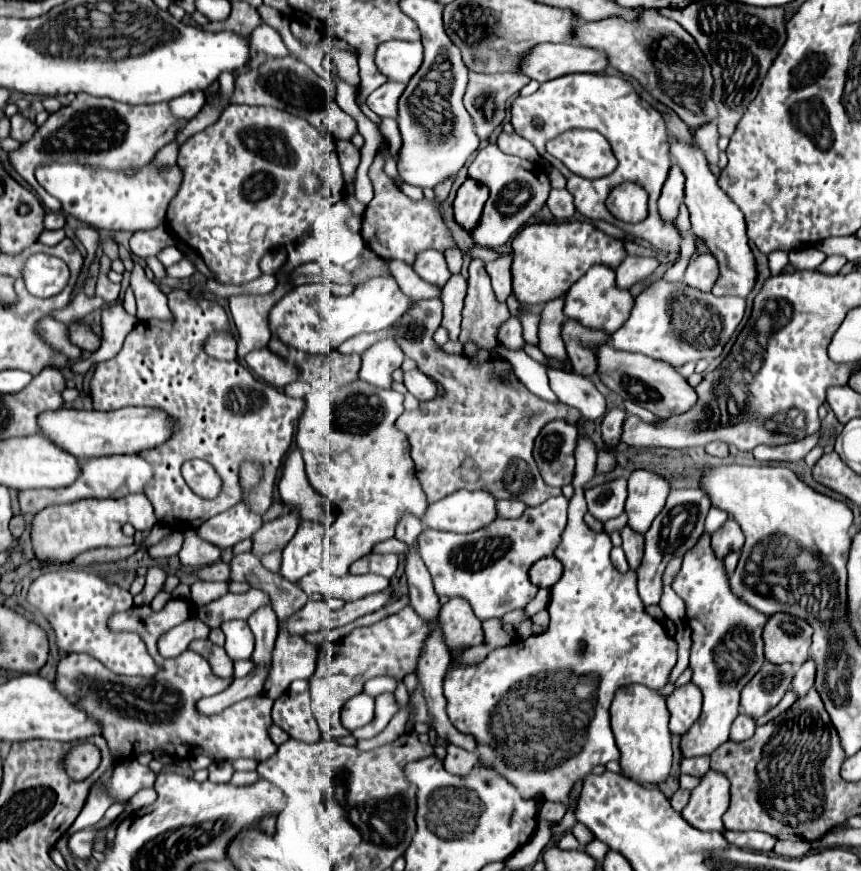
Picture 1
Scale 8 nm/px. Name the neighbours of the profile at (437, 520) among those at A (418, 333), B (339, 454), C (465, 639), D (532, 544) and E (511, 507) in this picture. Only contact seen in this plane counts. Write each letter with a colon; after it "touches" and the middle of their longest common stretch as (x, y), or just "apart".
A: touches (466, 489)
B: touches (424, 511)
C: apart
D: touches (459, 533)
E: touches (495, 508)

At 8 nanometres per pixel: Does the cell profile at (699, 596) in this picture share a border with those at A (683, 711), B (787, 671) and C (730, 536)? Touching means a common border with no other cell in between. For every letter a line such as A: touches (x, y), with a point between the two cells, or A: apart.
A: touches (701, 705)
B: touches (746, 684)
C: touches (713, 551)

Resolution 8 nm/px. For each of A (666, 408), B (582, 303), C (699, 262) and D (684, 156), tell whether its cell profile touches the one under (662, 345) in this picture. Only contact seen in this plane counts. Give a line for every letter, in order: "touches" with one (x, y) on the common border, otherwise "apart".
A: touches (644, 355)
B: touches (626, 320)
C: touches (694, 288)
D: touches (727, 296)

